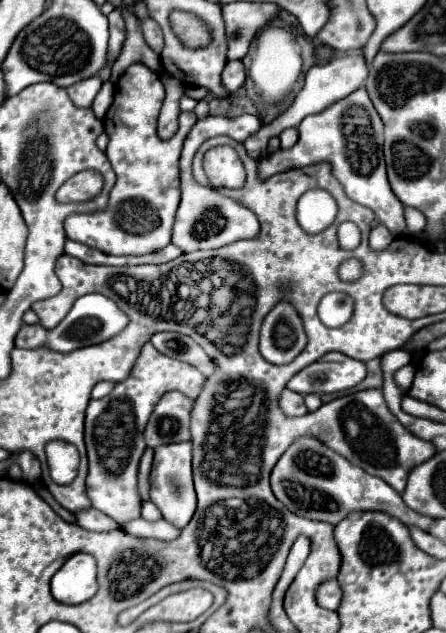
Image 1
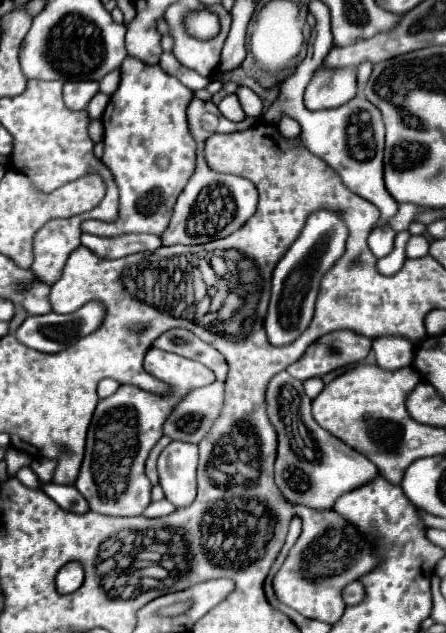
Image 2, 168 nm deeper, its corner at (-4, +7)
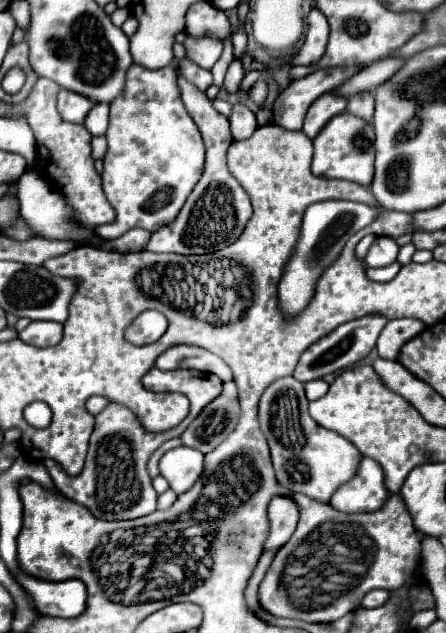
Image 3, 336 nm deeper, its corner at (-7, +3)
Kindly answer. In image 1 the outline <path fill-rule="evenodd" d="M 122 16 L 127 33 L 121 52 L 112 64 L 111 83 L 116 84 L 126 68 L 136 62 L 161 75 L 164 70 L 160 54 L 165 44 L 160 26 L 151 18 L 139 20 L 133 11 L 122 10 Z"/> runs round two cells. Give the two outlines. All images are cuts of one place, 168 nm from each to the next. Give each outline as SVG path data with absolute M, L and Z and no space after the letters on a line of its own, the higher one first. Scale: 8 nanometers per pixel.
M122 10L122 16L126 24L126 38L121 52L112 64L110 81L116 84L120 76L124 74L128 66L140 62L151 71L161 75L164 72L160 54L154 53L152 48L144 40L141 23L133 11Z
M144 18L140 20L140 23L146 43L152 48L154 53L161 54L165 44L160 26L151 18Z

